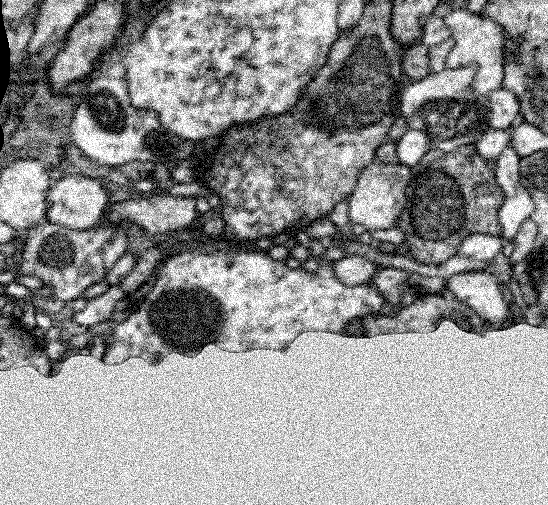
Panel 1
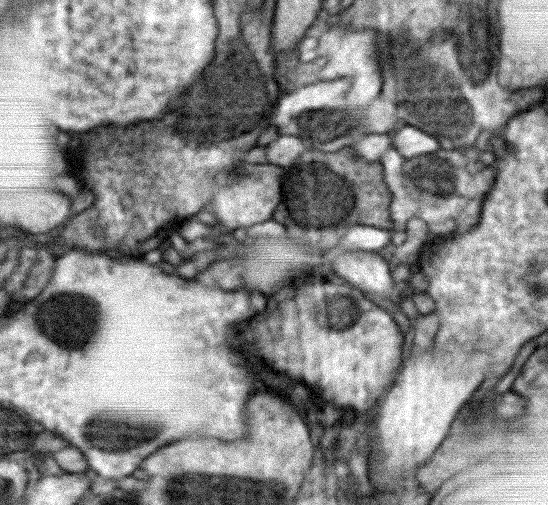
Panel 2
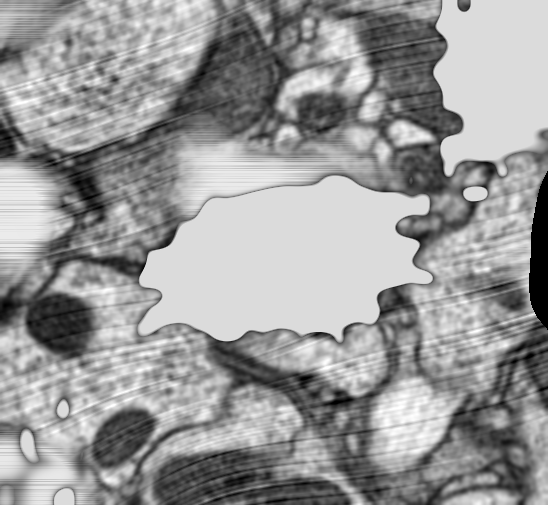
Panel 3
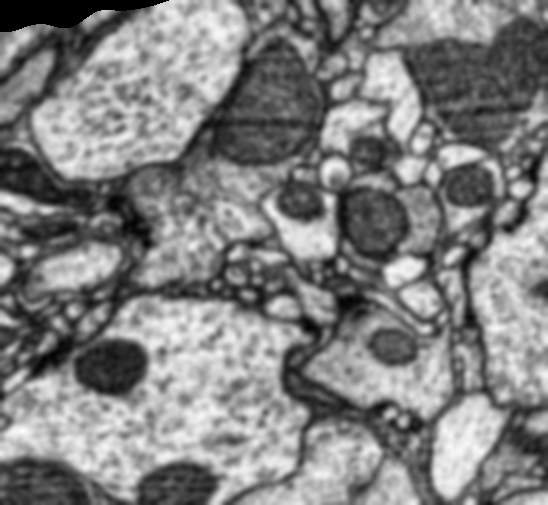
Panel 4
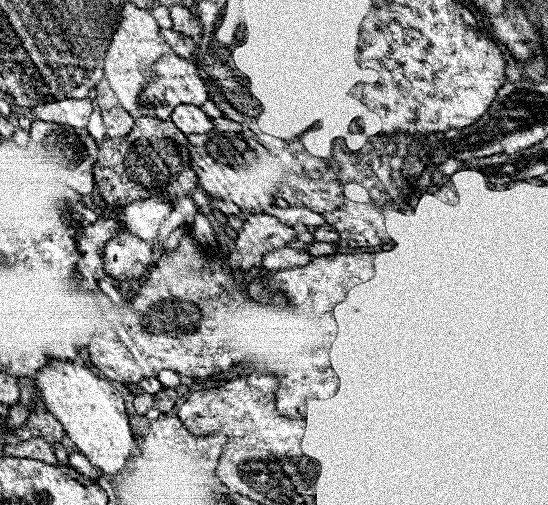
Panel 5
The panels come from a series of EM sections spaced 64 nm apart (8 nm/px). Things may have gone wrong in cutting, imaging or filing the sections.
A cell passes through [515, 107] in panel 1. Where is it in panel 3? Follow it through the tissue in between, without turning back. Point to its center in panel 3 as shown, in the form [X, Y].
[370, 110]

